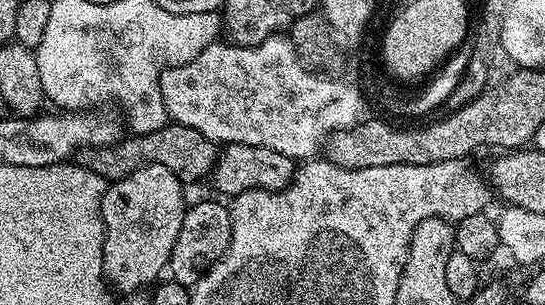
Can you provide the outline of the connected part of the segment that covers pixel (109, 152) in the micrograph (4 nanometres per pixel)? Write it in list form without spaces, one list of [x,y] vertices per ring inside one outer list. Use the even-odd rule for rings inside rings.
[[[166,124],[155,132],[146,134],[130,133],[121,141],[110,146],[94,146],[78,150],[75,155],[76,165],[83,170],[90,170],[105,178],[106,183],[117,182],[123,176],[131,176],[139,168],[147,164],[163,164],[163,168],[171,168],[182,183],[197,182],[208,175],[217,162],[218,143],[207,140],[203,132],[195,132],[195,128],[187,128],[176,124]]]

